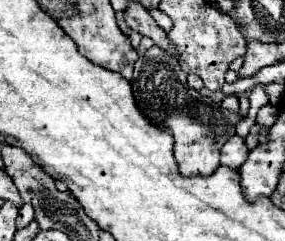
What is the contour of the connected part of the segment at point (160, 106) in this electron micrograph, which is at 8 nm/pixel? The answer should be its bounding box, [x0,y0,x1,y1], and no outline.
[130,48,244,176]

